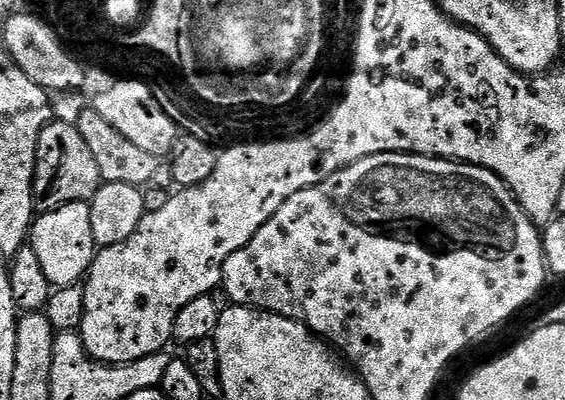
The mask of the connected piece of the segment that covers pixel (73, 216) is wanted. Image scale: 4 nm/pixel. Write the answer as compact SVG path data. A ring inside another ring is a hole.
M86 201L65 203L56 209L40 212L31 226L29 244L33 251L37 251L41 271L45 271L45 279L49 279L52 287L64 289L70 285L80 284L91 270L97 252L93 239L90 204Z

